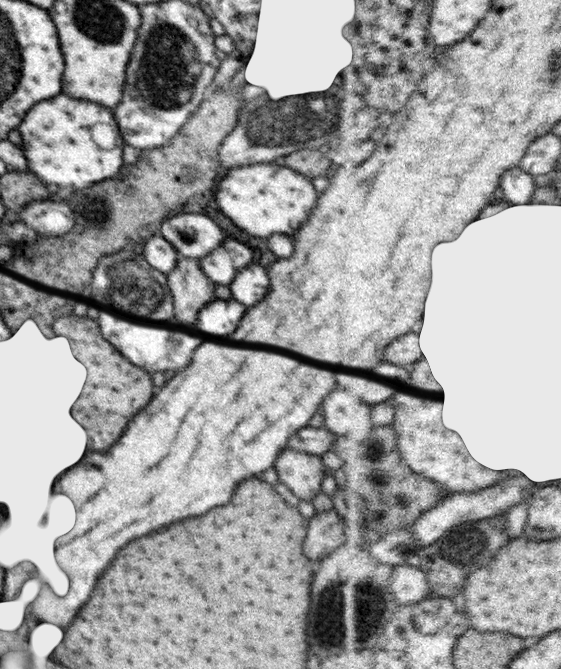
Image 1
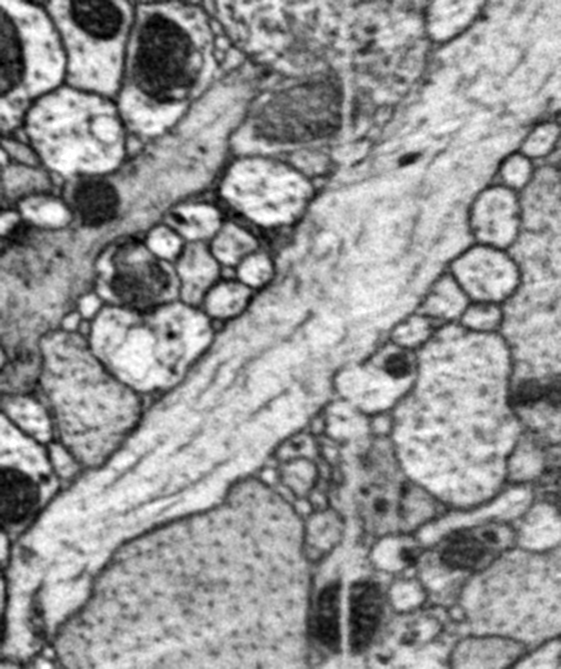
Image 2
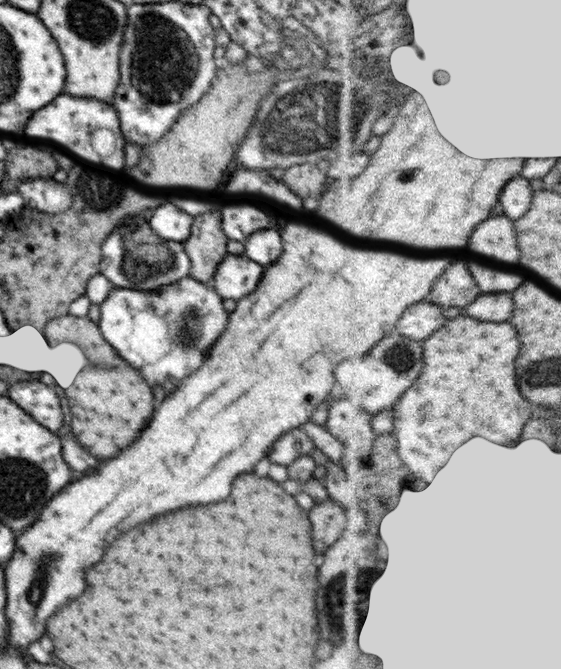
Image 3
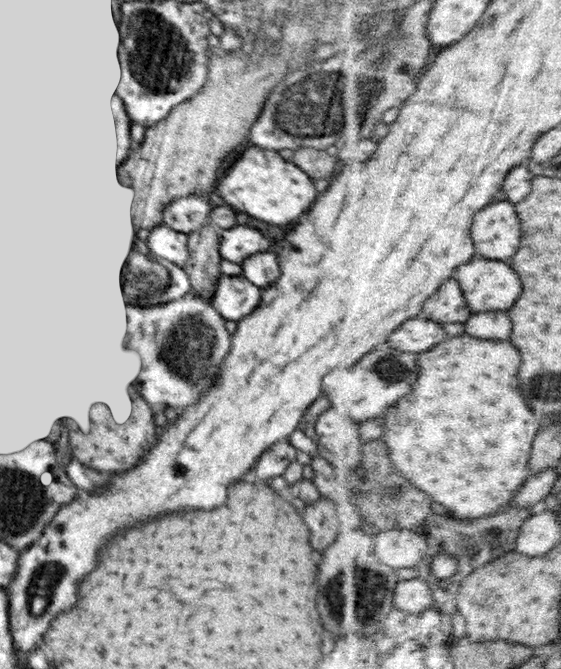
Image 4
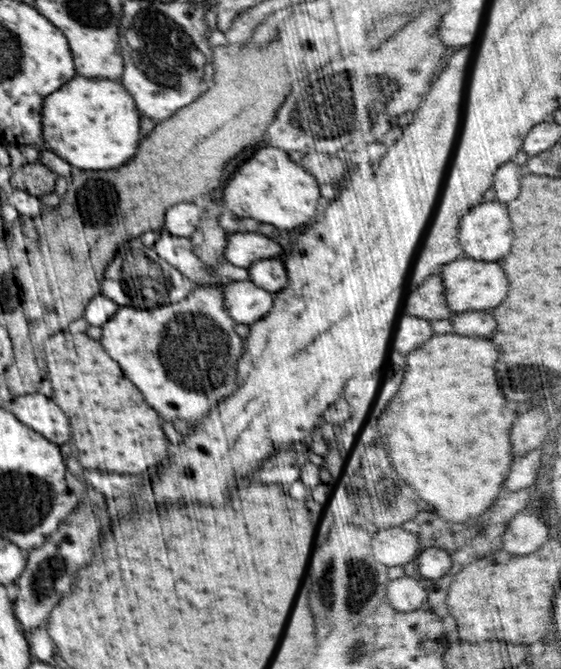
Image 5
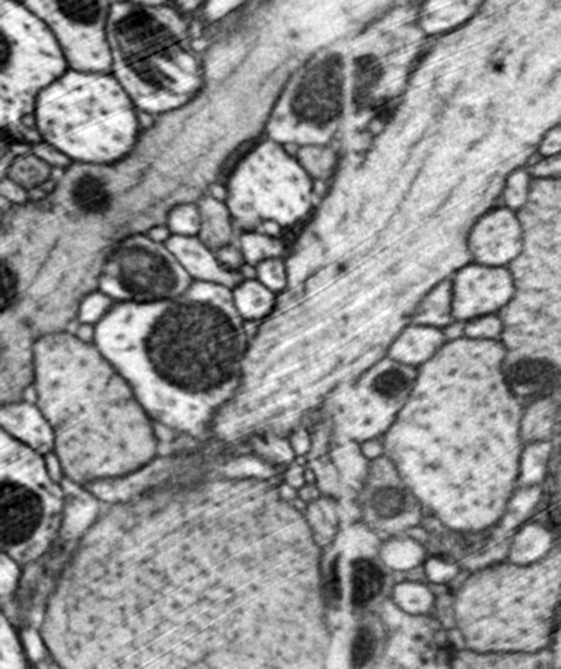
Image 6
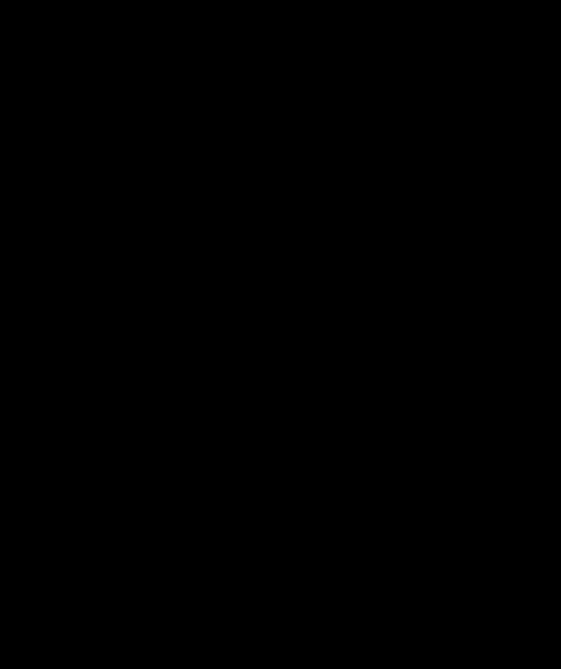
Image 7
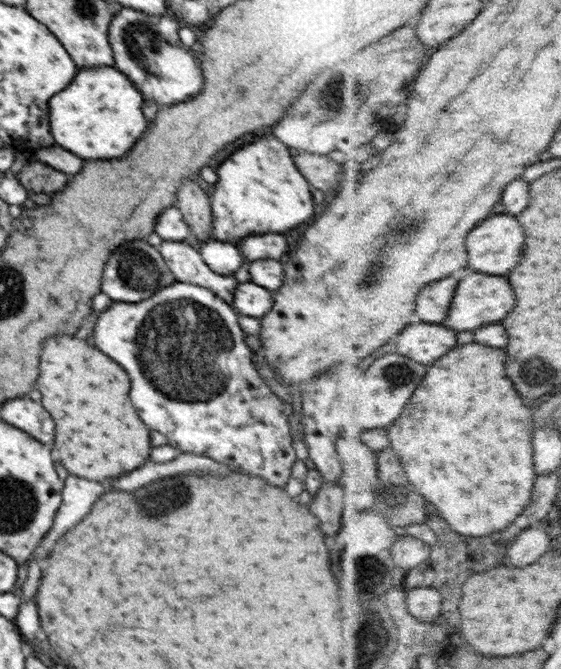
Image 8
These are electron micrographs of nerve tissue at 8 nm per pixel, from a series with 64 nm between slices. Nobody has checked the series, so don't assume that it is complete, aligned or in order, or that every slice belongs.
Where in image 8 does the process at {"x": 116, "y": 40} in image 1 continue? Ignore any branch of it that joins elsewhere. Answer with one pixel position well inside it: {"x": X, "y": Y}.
{"x": 75, "y": 12}

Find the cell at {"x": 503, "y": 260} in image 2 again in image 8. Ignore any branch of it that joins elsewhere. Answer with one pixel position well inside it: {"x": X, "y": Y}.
{"x": 482, "y": 300}

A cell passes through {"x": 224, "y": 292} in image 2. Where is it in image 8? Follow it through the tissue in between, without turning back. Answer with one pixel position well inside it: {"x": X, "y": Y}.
{"x": 250, "y": 299}

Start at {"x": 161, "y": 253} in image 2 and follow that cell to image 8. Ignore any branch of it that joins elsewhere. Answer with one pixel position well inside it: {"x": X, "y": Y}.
{"x": 184, "y": 261}

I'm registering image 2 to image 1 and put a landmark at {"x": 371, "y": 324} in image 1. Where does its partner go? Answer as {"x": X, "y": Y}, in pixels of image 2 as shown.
{"x": 375, "y": 308}

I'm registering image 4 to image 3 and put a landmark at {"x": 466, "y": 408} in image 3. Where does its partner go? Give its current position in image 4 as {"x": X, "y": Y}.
{"x": 468, "y": 420}

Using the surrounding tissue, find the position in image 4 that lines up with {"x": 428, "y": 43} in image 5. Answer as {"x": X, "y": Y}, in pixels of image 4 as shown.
{"x": 415, "y": 41}

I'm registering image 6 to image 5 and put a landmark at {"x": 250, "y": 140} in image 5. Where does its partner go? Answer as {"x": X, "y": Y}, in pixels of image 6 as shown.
{"x": 247, "y": 137}

